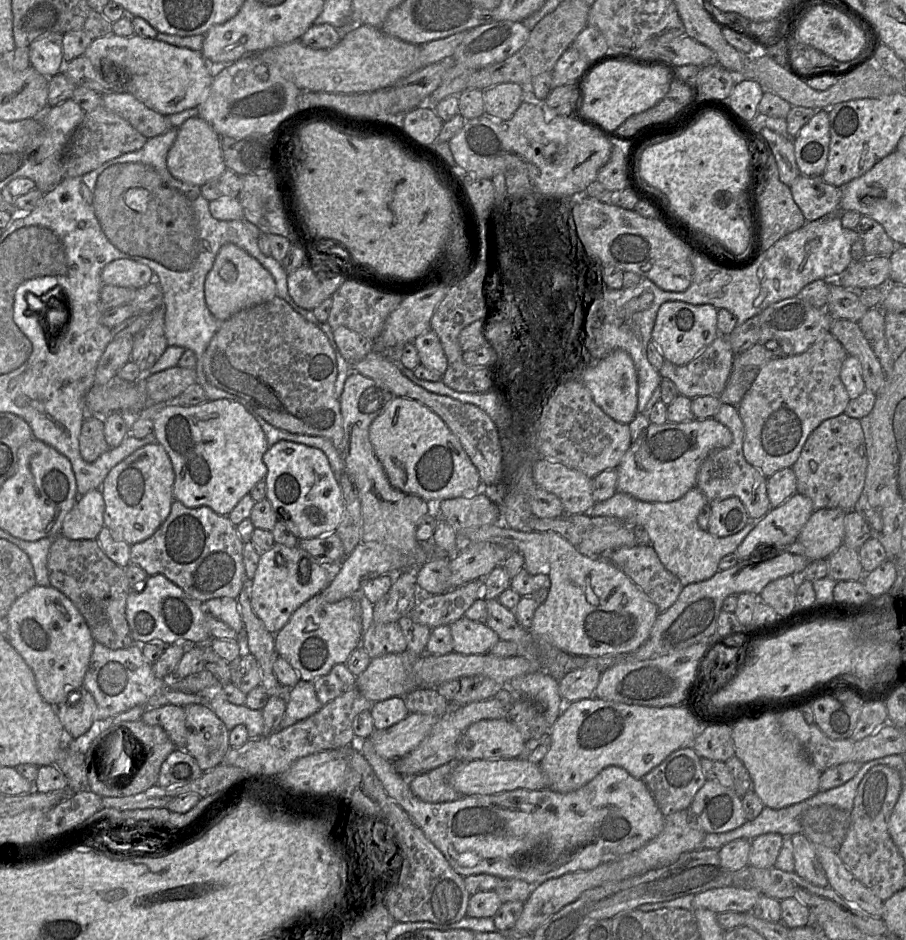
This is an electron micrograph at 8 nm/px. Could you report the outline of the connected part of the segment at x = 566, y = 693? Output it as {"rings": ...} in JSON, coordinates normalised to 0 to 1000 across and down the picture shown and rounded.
{"rings":[[[655,710],[639,711],[617,723],[617,737],[623,749],[656,741],[663,715]]]}

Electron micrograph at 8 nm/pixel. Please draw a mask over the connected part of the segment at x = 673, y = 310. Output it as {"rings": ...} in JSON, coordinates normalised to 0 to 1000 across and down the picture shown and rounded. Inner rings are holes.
{"rings":[[[736,320],[725,332],[720,350],[720,363],[725,367],[734,384],[744,388],[757,388],[783,368],[794,356],[791,330],[787,324],[765,324],[752,320]]]}

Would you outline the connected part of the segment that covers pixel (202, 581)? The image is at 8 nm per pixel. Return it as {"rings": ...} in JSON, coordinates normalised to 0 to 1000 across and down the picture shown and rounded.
{"rings":[[[192,532],[185,550],[172,566],[160,576],[143,581],[143,599],[157,604],[163,613],[181,612],[208,635],[221,641],[235,636],[262,637],[273,617],[268,600],[268,582],[269,577],[252,549],[242,548],[228,538],[208,540]]]}

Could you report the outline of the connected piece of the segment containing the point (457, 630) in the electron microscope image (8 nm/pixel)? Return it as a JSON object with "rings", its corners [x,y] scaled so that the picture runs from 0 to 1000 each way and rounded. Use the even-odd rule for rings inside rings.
{"rings":[[[514,656],[496,665],[500,681],[500,694],[511,697],[541,695],[552,682],[551,677],[536,664],[521,661]]]}

